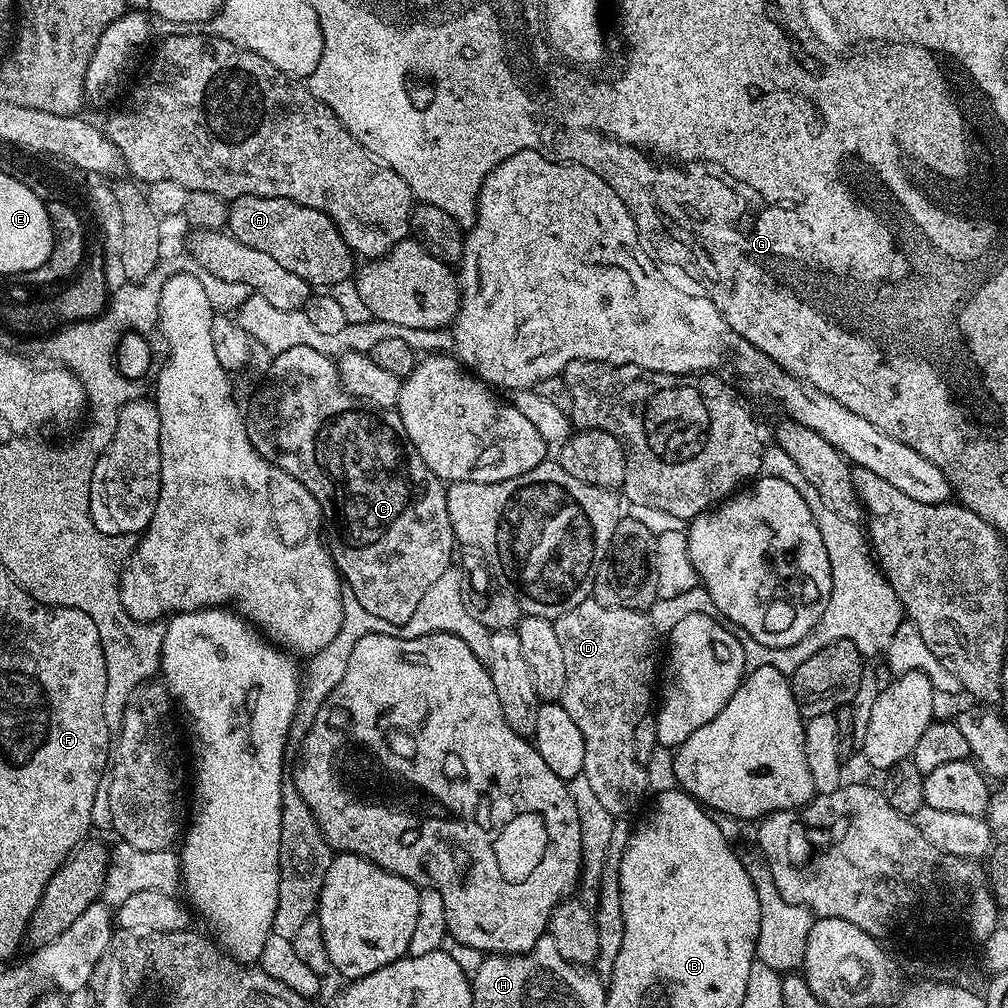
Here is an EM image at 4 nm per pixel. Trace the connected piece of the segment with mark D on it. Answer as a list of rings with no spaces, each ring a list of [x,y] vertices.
[[[595,598],[574,606],[574,610],[556,617],[554,623],[558,643],[562,645],[562,655],[566,658],[566,686],[559,703],[564,705],[566,714],[574,718],[578,730],[582,730],[582,742],[586,746],[583,774],[598,802],[602,802],[603,809],[614,817],[627,817],[630,813],[628,811],[648,792],[648,772],[644,769],[647,767],[636,756],[634,726],[638,726],[638,722],[649,715],[654,704],[652,687],[658,684],[656,627],[652,624],[651,615],[625,608],[607,608]]]

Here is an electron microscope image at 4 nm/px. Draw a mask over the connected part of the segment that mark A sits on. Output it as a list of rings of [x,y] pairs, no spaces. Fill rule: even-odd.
[[[239,196],[228,205],[227,231],[238,242],[263,250],[286,270],[298,274],[313,289],[328,290],[331,284],[340,284],[354,272],[354,253],[342,238],[338,226],[322,210],[302,206],[286,198]]]

